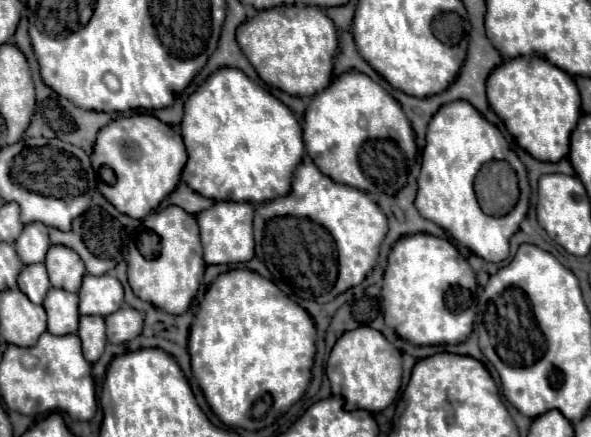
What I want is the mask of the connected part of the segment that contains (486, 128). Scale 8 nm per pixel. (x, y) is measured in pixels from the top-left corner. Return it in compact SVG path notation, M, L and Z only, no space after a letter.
M455 100L441 106L431 118L427 130L427 146L423 150L415 206L423 218L441 226L473 254L489 262L501 262L509 256L509 238L519 230L519 222L527 214L531 192L525 181L520 182L521 192L515 212L509 212L499 220L491 220L491 216L482 212L473 187L476 174L487 160L507 160L509 164L515 164L515 172L519 172L519 176L527 176L525 166L509 148L499 128L489 124L469 102Z

